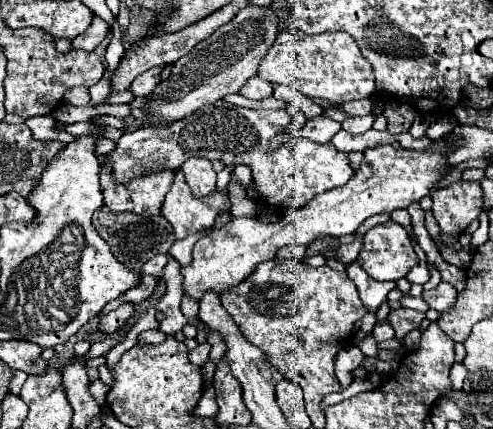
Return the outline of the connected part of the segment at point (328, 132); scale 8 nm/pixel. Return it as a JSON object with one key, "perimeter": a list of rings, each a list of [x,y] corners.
{"perimeter":[[[319,115],[319,117],[313,117],[313,119],[307,119],[305,127],[299,131],[301,137],[307,137],[315,143],[329,143],[331,137],[341,129],[341,125],[325,115]]]}

